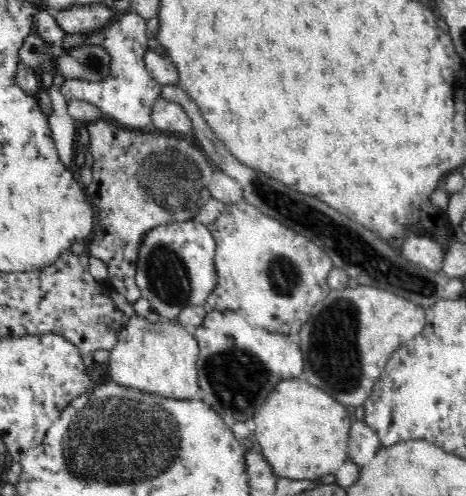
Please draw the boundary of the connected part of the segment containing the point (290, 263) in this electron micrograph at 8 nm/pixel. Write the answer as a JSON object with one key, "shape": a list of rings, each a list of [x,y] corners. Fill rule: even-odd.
{"shape":[[[246,200],[228,204],[226,210],[207,228],[215,239],[214,269],[218,273],[216,288],[206,300],[209,310],[232,310],[247,319],[252,325],[268,332],[290,336],[298,342],[298,332],[304,322],[310,318],[310,310],[328,296],[328,272],[333,262],[314,242],[296,234],[279,220],[264,214]]]}

